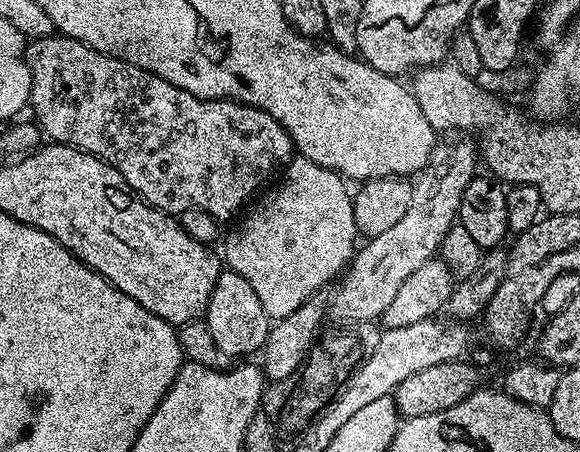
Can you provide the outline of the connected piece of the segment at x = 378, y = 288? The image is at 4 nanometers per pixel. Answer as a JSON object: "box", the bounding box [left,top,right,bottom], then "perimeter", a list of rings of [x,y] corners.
{"box":[329,137,477,325],"perimeter":[[[467,137],[452,139],[455,139],[452,143],[436,142],[435,148],[431,151],[430,161],[414,180],[413,201],[409,201],[409,209],[405,212],[405,217],[401,217],[401,221],[397,221],[397,225],[393,225],[393,229],[389,229],[385,233],[377,233],[377,237],[366,240],[356,250],[349,268],[338,280],[339,288],[334,288],[329,308],[332,320],[334,318],[344,319],[347,322],[344,324],[347,325],[367,323],[370,319],[378,320],[385,313],[385,309],[389,309],[397,289],[401,289],[401,284],[408,279],[409,273],[413,273],[418,267],[425,265],[425,261],[436,258],[440,254],[449,229],[456,226],[459,218],[461,197],[465,197],[465,185],[469,185],[469,181],[477,173],[477,167],[475,167],[475,159],[477,163],[476,144]]]}

